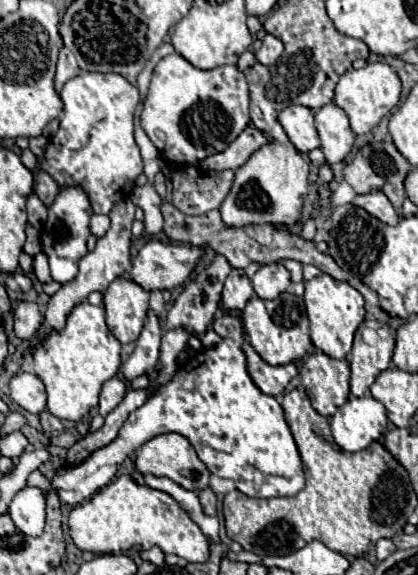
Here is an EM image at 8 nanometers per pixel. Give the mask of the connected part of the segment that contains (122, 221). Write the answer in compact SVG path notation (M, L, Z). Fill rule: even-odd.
M124 199L120 203L116 203L116 207L112 207L110 211L110 229L106 231L106 235L102 235L94 247L94 251L86 253L82 259L80 259L80 273L64 283L60 287L58 293L54 293L50 297L50 303L48 303L48 309L46 309L46 315L44 315L44 323L40 325L40 331L36 335L36 341L42 341L50 327L52 329L58 329L62 331L64 329L64 321L68 317L68 313L72 311L74 305L82 303L92 291L106 291L108 285L118 279L120 275L126 273L126 269L130 267L130 241L132 241L132 233L130 233L130 227L132 227L132 221L134 221L134 203L130 199Z

